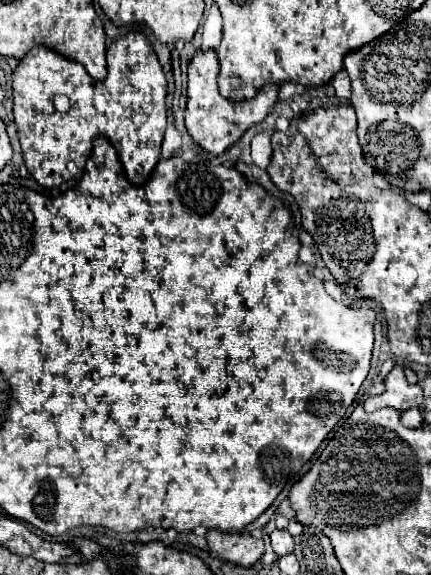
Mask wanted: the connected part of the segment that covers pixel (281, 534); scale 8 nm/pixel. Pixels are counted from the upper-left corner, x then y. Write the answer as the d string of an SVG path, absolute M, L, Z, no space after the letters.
M273 530L269 534L269 538L271 538L271 546L273 546L273 550L275 550L277 556L293 552L293 544L295 542L293 542L293 536L287 530Z

